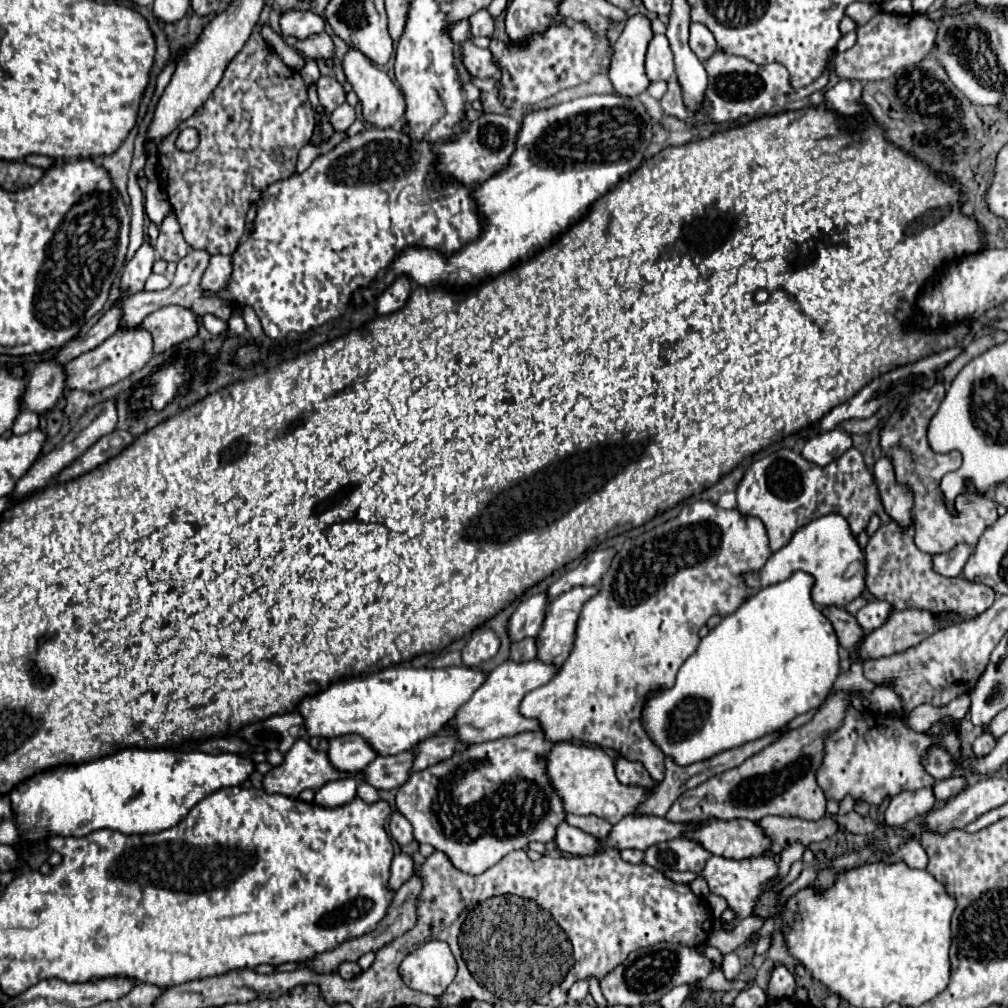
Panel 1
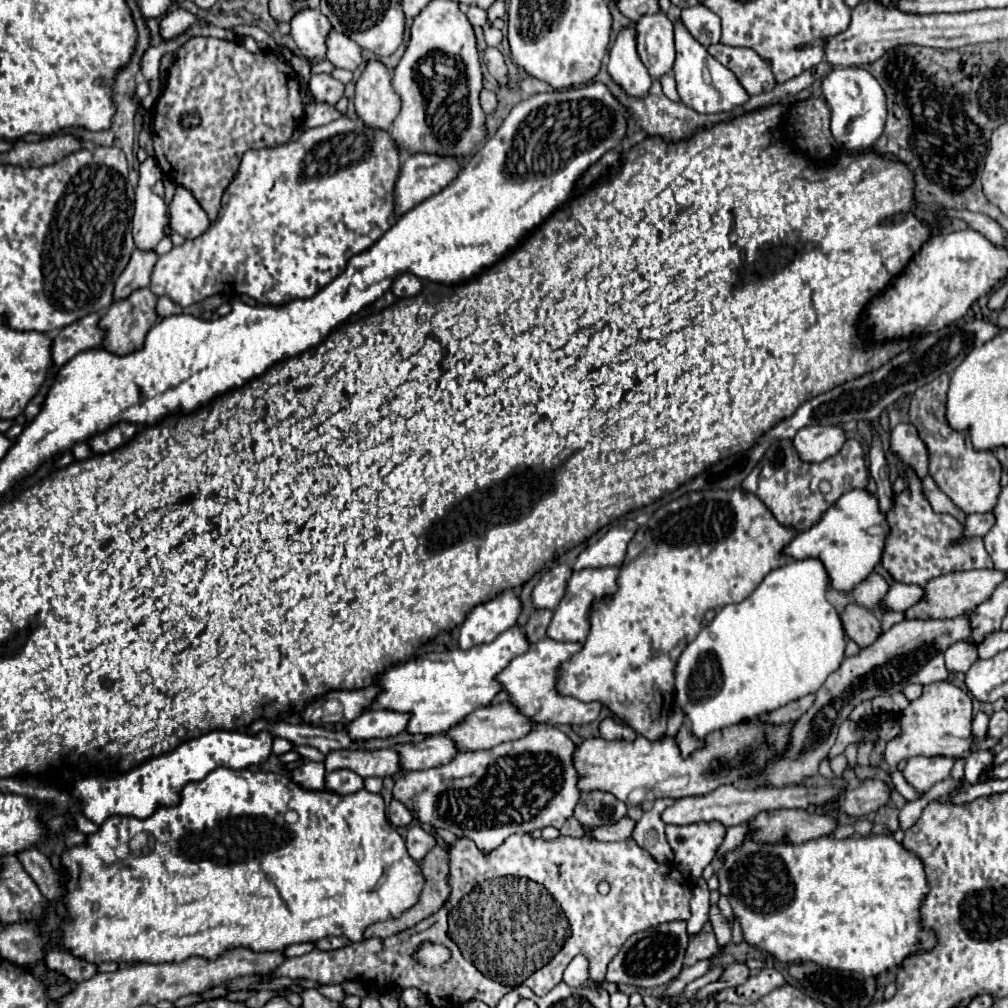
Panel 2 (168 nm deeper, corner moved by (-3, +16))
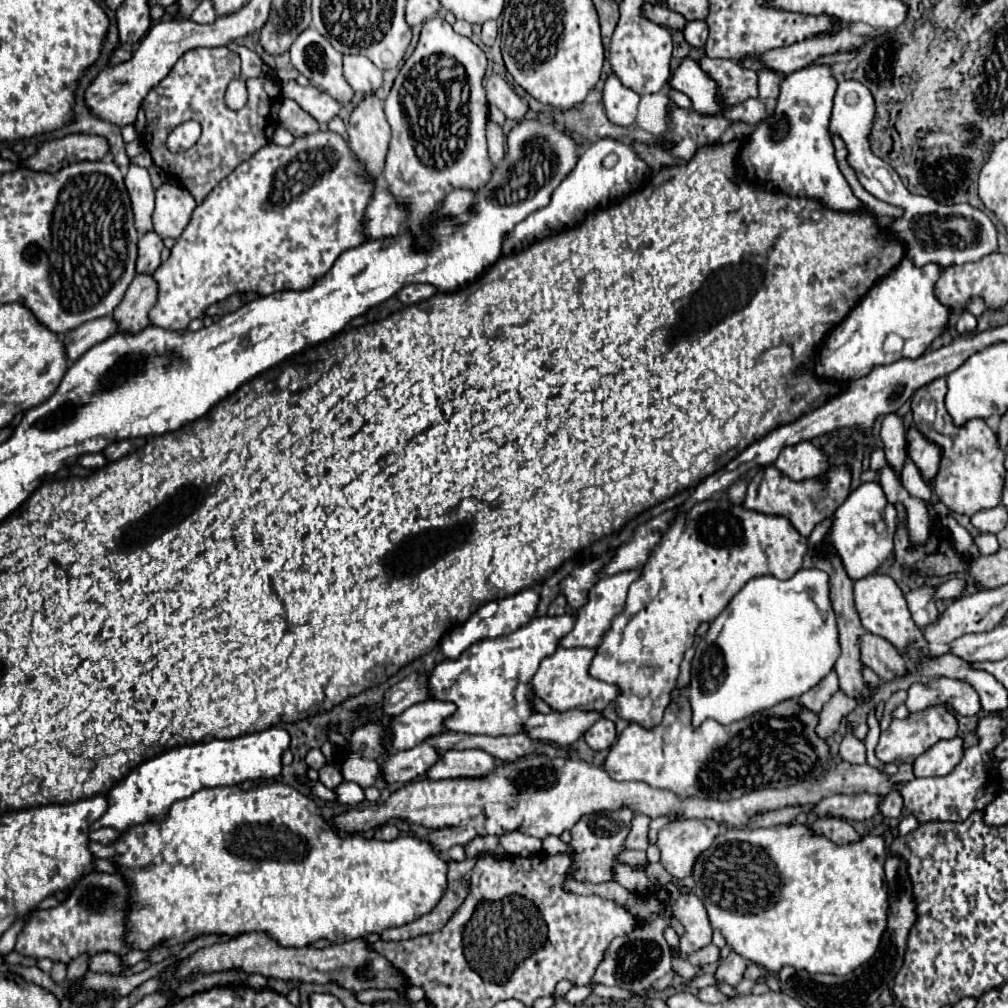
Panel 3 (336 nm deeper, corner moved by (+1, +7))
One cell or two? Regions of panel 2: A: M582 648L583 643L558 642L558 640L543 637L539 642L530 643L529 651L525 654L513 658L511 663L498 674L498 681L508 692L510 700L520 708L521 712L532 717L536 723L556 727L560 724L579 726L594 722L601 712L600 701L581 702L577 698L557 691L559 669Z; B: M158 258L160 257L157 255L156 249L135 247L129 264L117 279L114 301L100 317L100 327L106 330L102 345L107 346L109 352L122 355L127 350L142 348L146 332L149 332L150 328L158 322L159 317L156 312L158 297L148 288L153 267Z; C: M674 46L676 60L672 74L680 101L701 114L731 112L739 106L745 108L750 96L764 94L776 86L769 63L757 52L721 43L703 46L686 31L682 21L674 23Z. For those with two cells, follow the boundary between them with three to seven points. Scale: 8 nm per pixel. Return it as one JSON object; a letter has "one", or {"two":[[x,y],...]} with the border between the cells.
{"A":"one","B":{"two":[[147,287],[134,289],[125,297],[114,301]]},"C":{"two":[[708,47],[708,52],[736,77],[740,85],[750,95]]}}

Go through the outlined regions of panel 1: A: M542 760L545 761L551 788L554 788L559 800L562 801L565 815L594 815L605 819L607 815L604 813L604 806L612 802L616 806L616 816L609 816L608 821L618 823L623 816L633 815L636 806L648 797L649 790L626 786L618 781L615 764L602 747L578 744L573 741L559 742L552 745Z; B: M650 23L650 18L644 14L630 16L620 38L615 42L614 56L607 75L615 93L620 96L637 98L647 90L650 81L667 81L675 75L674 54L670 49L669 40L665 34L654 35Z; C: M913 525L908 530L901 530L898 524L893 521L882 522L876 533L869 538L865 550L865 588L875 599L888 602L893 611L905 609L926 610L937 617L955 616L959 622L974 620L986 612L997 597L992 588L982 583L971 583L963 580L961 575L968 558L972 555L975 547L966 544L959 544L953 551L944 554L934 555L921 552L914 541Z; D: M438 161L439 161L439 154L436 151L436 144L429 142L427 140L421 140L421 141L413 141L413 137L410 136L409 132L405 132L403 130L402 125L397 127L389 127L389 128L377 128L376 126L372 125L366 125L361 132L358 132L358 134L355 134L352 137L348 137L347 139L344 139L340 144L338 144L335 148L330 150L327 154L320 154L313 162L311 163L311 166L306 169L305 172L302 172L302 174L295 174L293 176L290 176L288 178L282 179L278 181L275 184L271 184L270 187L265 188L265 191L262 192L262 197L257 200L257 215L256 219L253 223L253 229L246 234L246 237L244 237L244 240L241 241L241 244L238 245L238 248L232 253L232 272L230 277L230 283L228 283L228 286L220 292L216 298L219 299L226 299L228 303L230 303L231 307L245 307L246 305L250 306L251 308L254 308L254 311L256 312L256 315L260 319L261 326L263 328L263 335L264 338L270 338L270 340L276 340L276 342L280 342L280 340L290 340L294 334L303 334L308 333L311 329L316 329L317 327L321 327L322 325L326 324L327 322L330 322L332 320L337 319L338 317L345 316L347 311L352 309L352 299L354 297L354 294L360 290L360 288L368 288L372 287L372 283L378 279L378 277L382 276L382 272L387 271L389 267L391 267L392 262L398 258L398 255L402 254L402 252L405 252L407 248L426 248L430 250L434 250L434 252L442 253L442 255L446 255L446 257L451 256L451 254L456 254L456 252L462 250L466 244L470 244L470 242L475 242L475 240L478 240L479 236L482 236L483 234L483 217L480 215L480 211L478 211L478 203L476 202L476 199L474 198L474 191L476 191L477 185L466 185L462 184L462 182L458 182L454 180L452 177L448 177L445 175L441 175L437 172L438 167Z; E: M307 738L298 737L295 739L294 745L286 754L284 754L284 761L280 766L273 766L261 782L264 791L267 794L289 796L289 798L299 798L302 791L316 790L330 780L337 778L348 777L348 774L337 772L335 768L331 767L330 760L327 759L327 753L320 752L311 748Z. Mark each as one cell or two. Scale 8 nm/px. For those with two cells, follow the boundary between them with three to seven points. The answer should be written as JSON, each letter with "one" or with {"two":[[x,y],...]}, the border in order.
{"A":"one","B":{"two":[[654,35],[647,44],[644,57],[645,73],[650,80]]},"C":{"two":[[933,557],[931,559],[932,568],[940,575],[946,577],[960,576]]},"D":"one","E":"one"}

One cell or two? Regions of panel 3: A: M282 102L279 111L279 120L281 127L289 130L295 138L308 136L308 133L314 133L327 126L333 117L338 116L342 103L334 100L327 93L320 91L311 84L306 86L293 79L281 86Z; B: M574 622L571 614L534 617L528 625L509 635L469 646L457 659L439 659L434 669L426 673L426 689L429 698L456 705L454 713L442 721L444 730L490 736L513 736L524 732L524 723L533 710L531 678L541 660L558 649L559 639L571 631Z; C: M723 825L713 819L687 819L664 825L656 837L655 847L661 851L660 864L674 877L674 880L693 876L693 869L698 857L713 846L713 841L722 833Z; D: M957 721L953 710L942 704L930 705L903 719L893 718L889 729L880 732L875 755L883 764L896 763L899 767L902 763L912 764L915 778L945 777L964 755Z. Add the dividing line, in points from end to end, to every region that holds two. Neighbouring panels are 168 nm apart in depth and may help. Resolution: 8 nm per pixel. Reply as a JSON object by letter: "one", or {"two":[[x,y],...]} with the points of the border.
{"A":{"two":[[282,98],[292,98],[321,126]]},"B":"one","C":"one","D":{"two":[[960,735],[938,740],[927,748],[912,764]]}}

